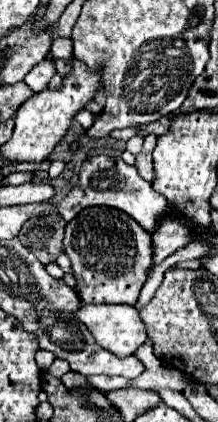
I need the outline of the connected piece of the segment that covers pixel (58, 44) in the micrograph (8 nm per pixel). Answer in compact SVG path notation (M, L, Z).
M56 40L52 42L54 58L72 58L72 42L70 40Z

